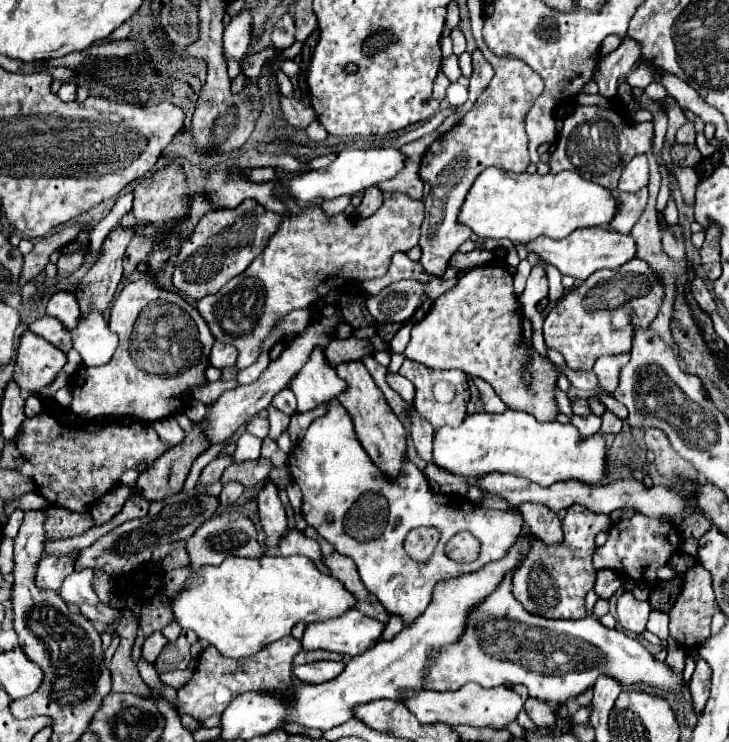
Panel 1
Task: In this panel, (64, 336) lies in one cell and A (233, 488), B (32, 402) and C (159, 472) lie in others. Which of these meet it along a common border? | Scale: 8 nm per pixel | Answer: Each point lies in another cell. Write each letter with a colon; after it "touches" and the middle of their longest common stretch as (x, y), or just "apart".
A: apart
B: apart
C: apart

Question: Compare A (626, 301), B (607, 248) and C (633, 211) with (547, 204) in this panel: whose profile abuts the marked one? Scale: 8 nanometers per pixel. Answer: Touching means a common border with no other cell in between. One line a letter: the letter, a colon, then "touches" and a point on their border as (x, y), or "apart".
A: apart
B: touches (567, 235)
C: touches (618, 209)

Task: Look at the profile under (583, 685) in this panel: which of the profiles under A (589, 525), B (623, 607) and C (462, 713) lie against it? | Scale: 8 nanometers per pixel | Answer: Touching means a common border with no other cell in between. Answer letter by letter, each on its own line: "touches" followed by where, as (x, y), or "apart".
A: touches (536, 614)
B: touches (626, 631)
C: touches (467, 683)

